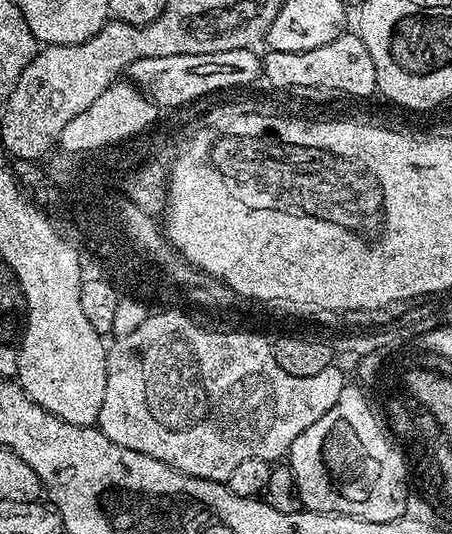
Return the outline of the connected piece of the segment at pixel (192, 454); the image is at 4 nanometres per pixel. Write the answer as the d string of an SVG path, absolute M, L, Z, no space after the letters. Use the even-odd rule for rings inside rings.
M160 311L150 312L146 321L141 324L131 335L123 335L116 338L107 349L107 391L103 395L103 407L99 418L99 428L107 439L119 443L123 447L128 447L131 451L139 451L143 455L151 455L151 459L159 459L159 463L167 463L167 467L179 470L199 479L211 479L212 481L228 482L231 471L235 471L235 466L244 463L246 459L263 459L270 463L277 463L288 454L291 443L315 423L315 419L320 419L335 407L335 399L344 391L347 378L337 370L336 364L329 365L319 375L287 375L279 363L275 363L275 355L269 353L266 348L264 337L259 334L246 335L244 337L229 335L225 331L205 332L190 325L185 317L171 313L164 316Z

